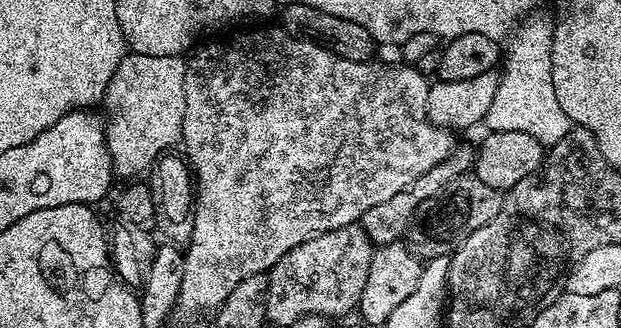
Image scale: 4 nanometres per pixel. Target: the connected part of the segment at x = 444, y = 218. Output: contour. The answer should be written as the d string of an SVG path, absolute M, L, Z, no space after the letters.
M475 174L460 175L416 210L406 232L406 242L415 255L425 260L437 259L440 255L451 256L460 248L462 241L474 233L474 229L482 229L482 225L494 221L503 204L504 195L490 189L490 185L476 178Z

